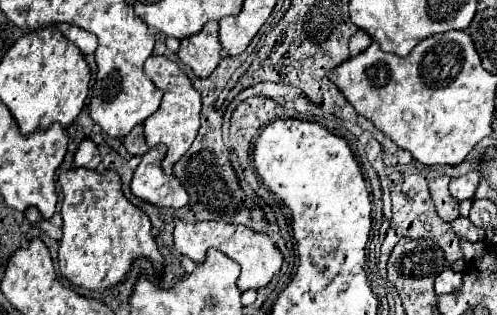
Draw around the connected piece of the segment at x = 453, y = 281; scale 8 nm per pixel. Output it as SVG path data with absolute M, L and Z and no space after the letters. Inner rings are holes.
M445 269L437 279L435 279L435 293L437 295L447 295L459 291L463 285L463 273L457 273L453 269Z

